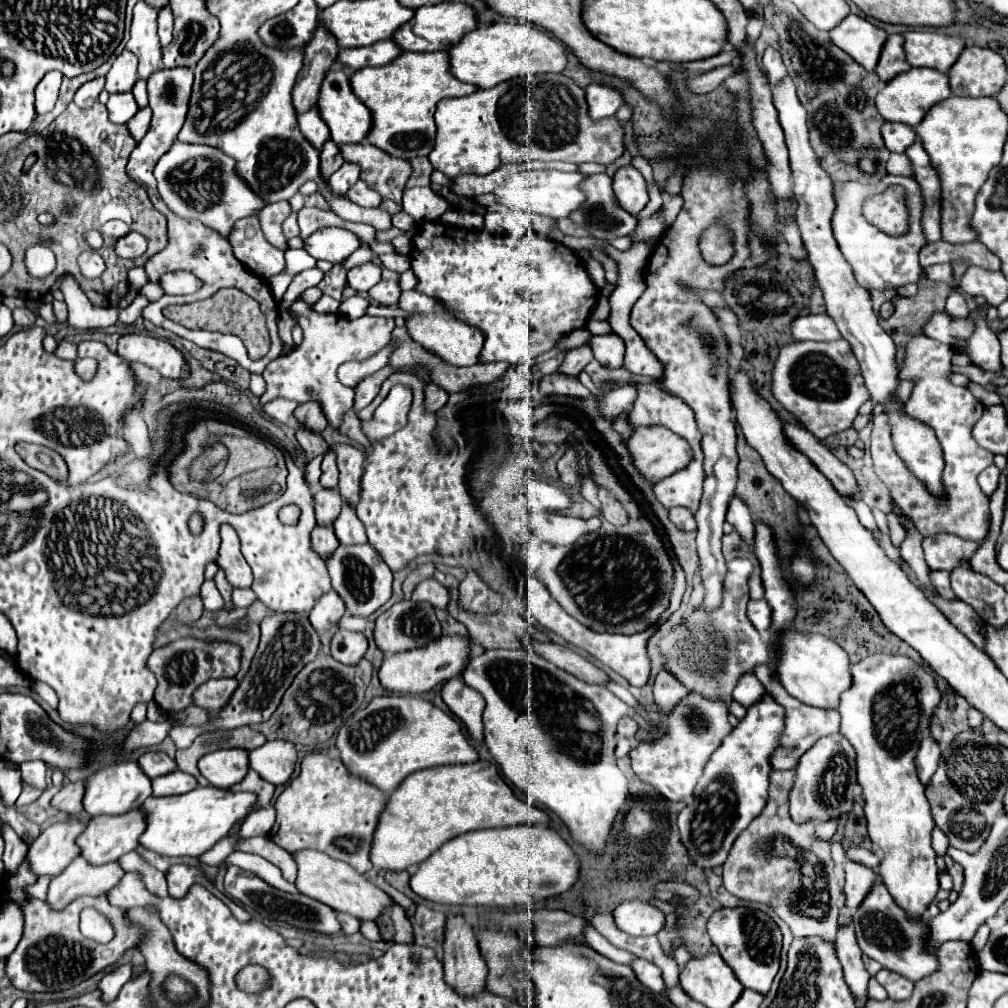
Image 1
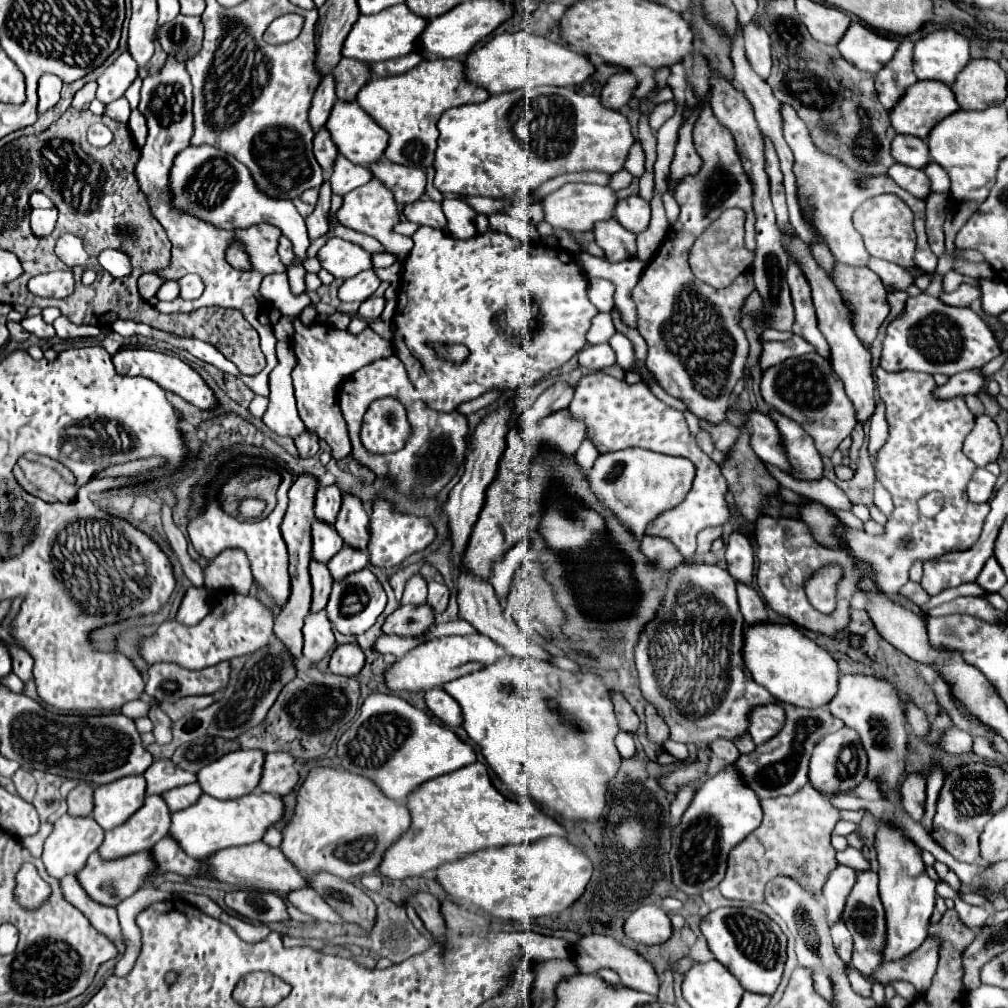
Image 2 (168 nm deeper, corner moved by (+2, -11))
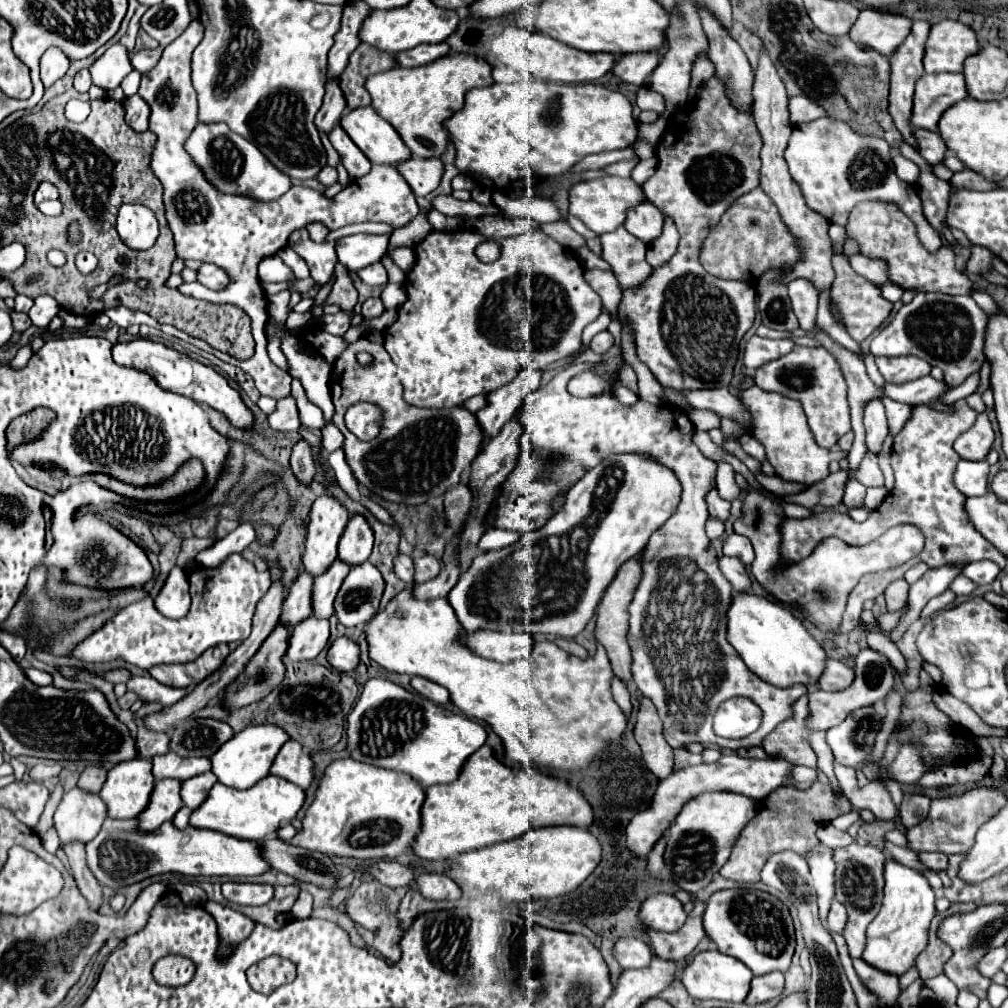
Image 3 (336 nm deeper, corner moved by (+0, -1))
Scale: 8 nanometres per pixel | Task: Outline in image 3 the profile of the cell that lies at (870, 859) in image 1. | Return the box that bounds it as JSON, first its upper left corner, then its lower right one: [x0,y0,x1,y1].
[817,823,853,849]

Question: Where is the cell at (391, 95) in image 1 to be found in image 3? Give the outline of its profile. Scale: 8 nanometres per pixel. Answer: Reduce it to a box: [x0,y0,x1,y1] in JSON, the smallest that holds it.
[367,53,491,157]

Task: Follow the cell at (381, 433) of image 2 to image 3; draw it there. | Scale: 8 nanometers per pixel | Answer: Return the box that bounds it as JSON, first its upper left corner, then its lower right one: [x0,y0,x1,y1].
[345,403,381,441]

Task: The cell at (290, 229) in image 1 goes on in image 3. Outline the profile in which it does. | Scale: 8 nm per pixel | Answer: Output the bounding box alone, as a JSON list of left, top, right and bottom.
[277,247,309,279]

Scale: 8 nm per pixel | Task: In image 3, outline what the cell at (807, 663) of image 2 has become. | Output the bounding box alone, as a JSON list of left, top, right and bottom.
[727,593,827,687]

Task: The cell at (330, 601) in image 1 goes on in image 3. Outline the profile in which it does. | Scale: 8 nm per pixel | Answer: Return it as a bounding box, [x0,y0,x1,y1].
[285,617,329,661]

